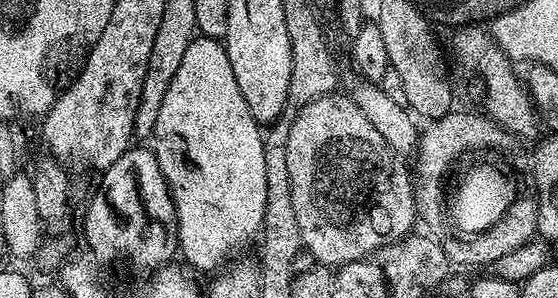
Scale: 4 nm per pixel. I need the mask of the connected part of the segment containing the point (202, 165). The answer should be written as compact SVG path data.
M198 35L195 36L193 43L188 47L188 51L184 51L184 60L180 62L180 68L177 69L176 76L172 78L172 83L168 86L168 92L164 94L164 104L160 107L160 116L156 119L152 148L156 159L160 163L160 171L164 171L176 207L178 253L180 257L187 261L185 264L195 274L217 274L227 263L235 260L239 255L245 254L242 252L249 247L250 241L257 242L259 240L262 224L264 223L266 204L268 203L268 182L264 176L264 133L260 128L260 122L252 115L252 111L248 111L248 103L244 99L244 95L240 95L240 87L236 87L236 75L232 75L232 63L228 63L226 47L221 40Z

